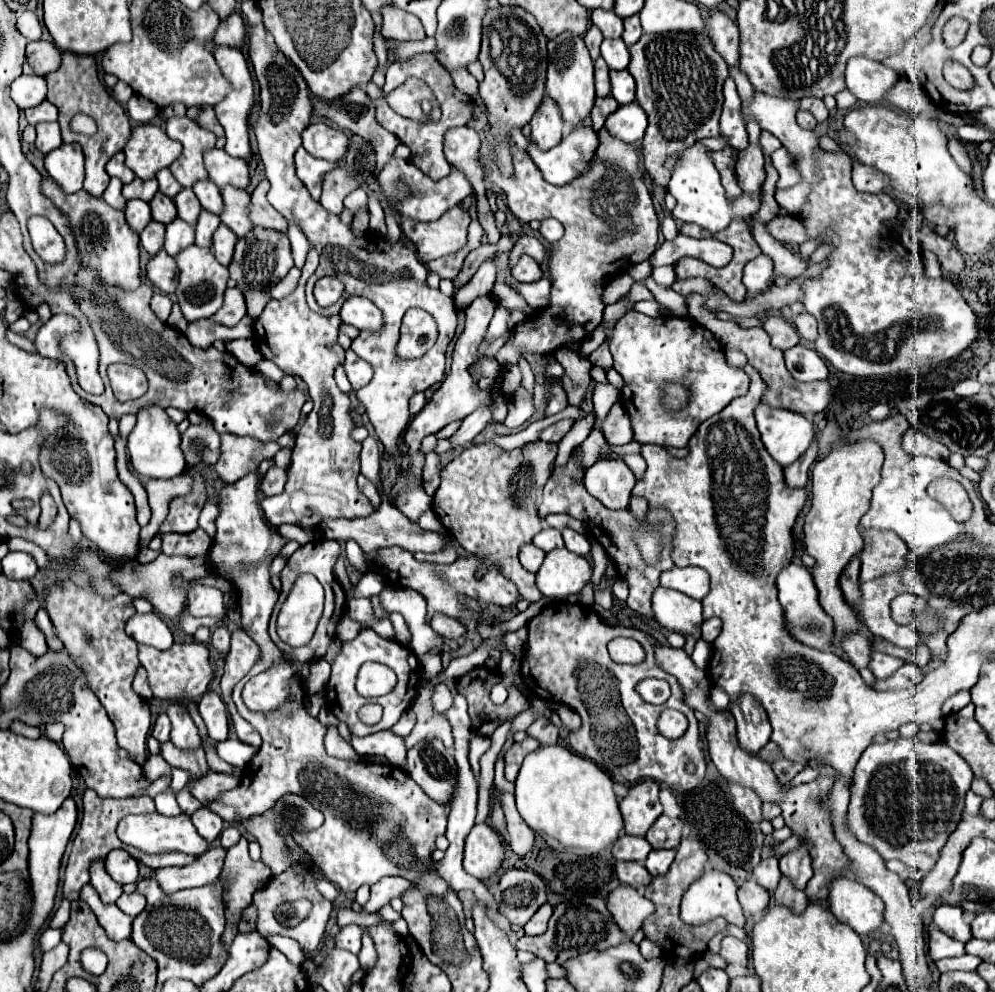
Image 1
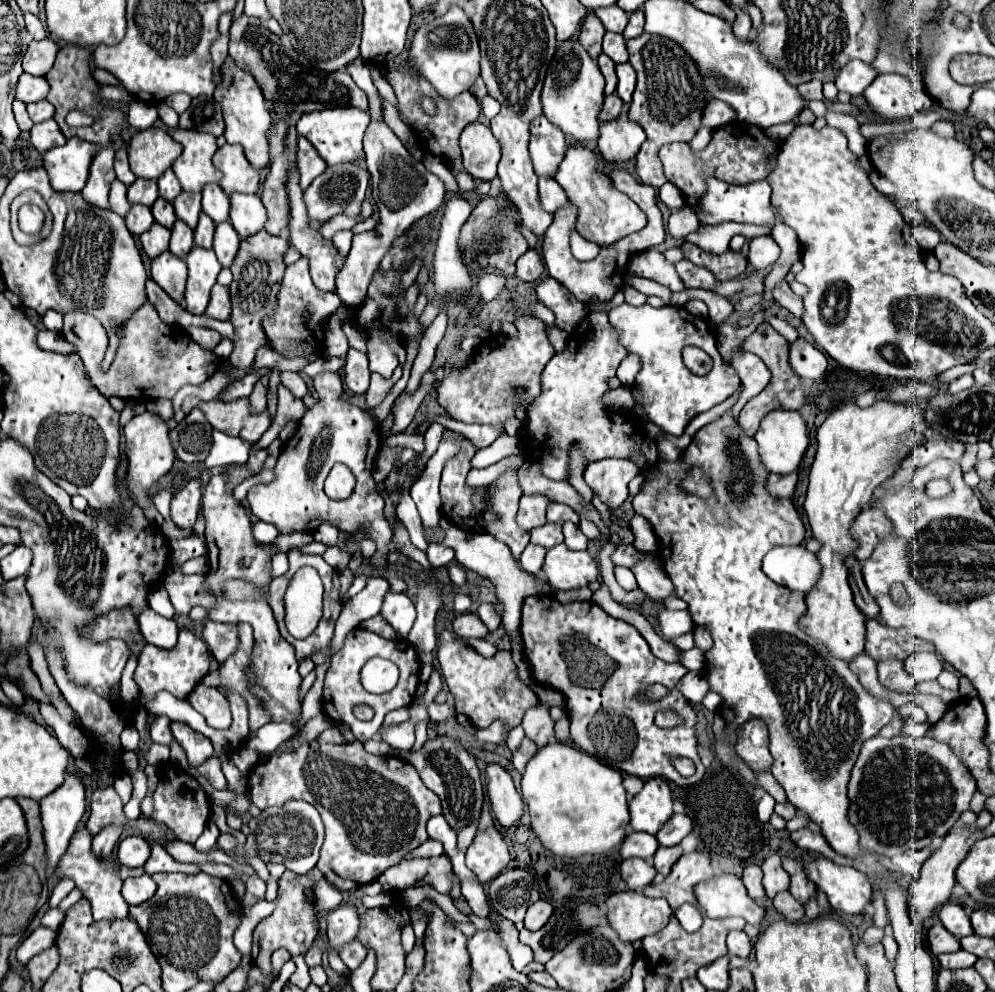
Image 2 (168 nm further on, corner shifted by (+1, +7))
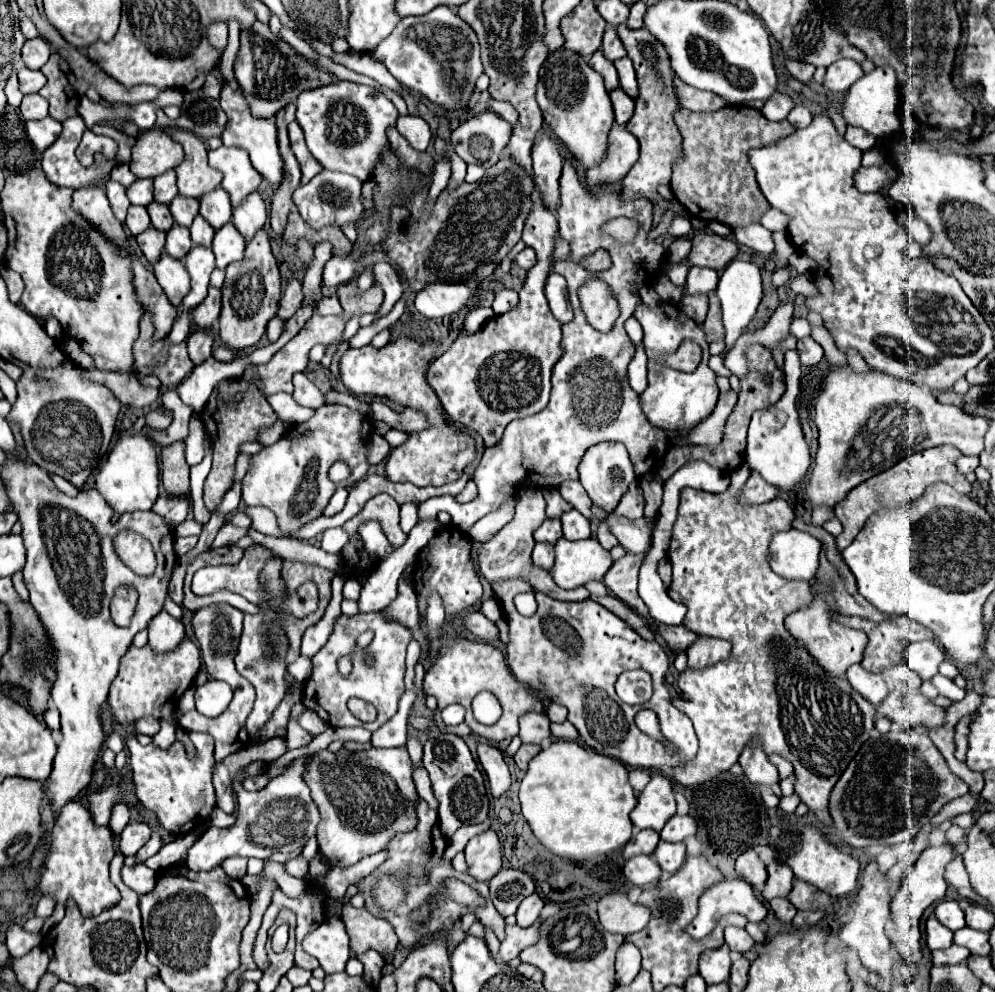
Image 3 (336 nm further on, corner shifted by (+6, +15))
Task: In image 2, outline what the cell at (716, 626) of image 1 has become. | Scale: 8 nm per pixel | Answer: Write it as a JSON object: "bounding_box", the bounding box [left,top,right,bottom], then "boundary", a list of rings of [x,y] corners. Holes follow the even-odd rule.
{"bounding_box":[693,628,713,652],"boundary":[[[695,628],[693,630],[693,634],[695,634],[695,646],[701,650],[701,652],[707,652],[711,646],[713,646],[713,640],[711,640],[711,634],[709,634],[709,630],[705,630],[705,628]]]}

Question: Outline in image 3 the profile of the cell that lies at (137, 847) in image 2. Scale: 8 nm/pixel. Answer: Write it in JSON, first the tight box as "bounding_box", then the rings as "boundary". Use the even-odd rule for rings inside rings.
{"bounding_box":[120,822,152,856],"boundary":[[[130,822],[120,834],[120,852],[124,856],[134,856],[150,838],[152,830],[144,822]]]}

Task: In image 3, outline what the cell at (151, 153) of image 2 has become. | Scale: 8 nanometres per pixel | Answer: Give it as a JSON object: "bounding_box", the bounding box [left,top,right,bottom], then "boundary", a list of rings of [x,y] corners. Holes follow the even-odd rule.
{"bounding_box":[130,128,184,178],"boundary":[[[152,128],[140,132],[132,146],[130,170],[136,178],[156,178],[170,168],[176,168],[184,158],[182,146],[176,144],[164,130]]]}

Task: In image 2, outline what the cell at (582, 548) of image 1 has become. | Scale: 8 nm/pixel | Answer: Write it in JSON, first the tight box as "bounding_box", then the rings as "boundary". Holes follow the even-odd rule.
{"bounding_box":[563,522,587,550],"boundary":[[[565,522],[563,524],[563,534],[565,534],[565,544],[571,548],[571,550],[587,550],[587,538],[585,534],[573,524],[573,522]]]}

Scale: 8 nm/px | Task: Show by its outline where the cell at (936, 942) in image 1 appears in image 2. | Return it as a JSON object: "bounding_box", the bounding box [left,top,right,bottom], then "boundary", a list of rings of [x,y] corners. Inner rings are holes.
{"bounding_box":[927,920,961,956],"boundary":[[[939,920],[929,928],[927,940],[929,940],[929,948],[931,948],[931,952],[935,956],[937,954],[945,954],[945,952],[957,952],[957,950],[961,950],[959,940],[951,932],[947,932],[945,926]]]}

